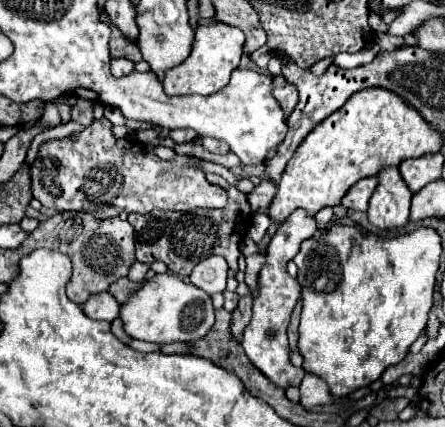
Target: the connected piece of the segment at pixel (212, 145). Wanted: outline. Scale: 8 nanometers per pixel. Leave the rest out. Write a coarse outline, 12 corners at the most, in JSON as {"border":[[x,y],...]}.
{"border":[[198,137],[202,147],[212,153],[228,153],[224,141],[212,137]]}

